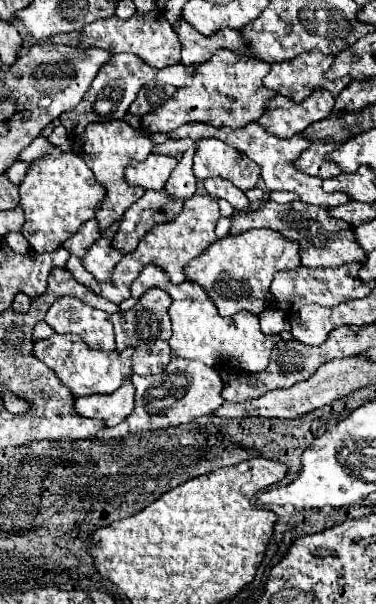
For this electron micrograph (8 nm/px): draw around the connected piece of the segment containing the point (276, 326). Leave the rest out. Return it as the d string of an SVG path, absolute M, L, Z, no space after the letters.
M273 307L263 311L259 315L259 319L261 319L261 331L265 335L279 335L279 333L291 329L287 315L283 311L279 311L279 309L273 309Z

